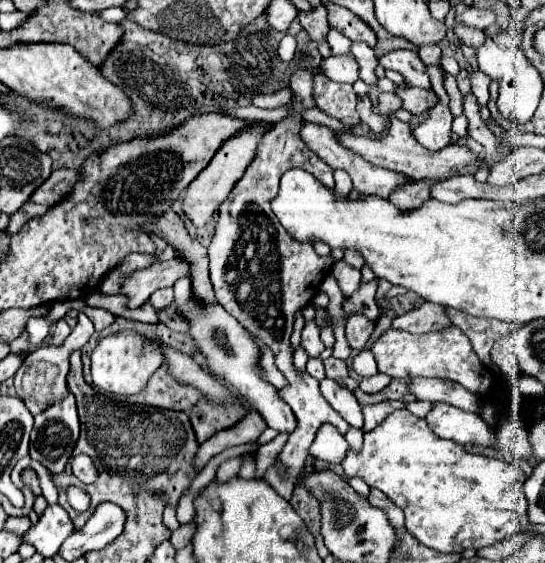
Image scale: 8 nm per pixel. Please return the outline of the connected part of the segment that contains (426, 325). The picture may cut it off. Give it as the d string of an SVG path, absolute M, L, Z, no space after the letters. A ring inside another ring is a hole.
M424 302L419 308L413 308L411 312L397 316L393 320L393 328L405 330L411 334L437 332L437 330L442 330L449 325L450 320L445 313L445 307L431 302Z

